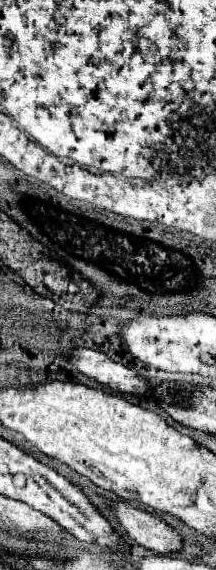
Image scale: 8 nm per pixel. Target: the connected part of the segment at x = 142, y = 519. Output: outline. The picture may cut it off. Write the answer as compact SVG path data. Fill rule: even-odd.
M125 502L113 504L113 510L131 540L157 554L175 554L183 548L183 538L167 522L151 512L139 510Z

